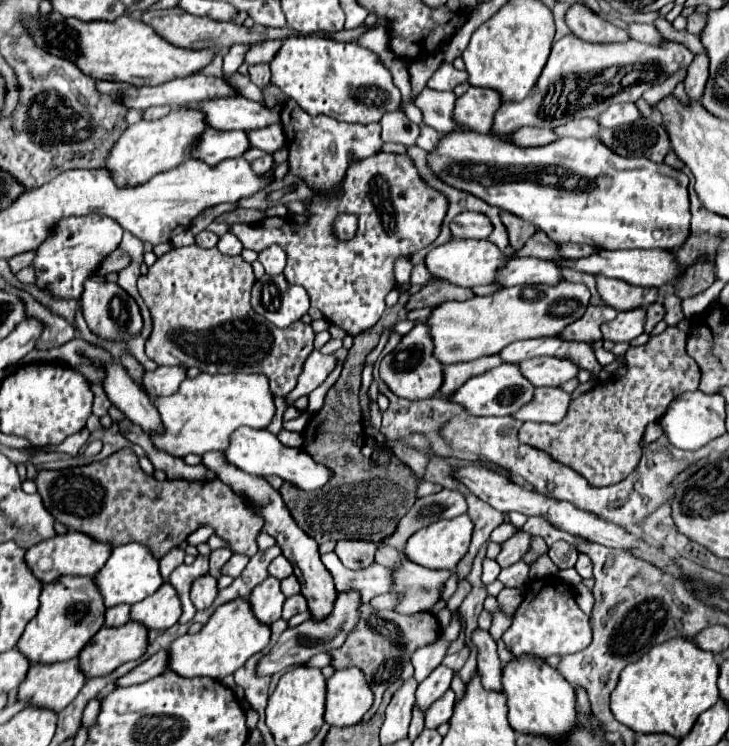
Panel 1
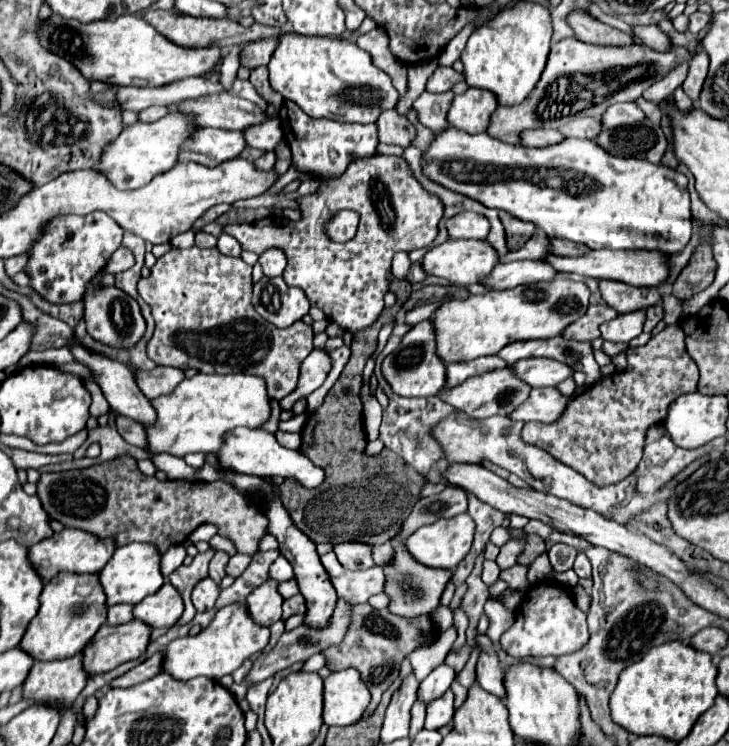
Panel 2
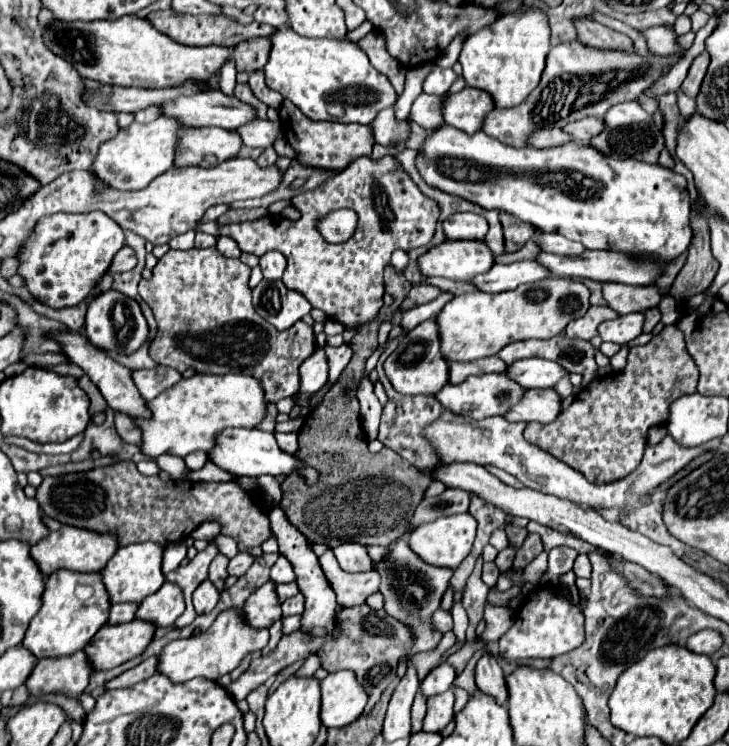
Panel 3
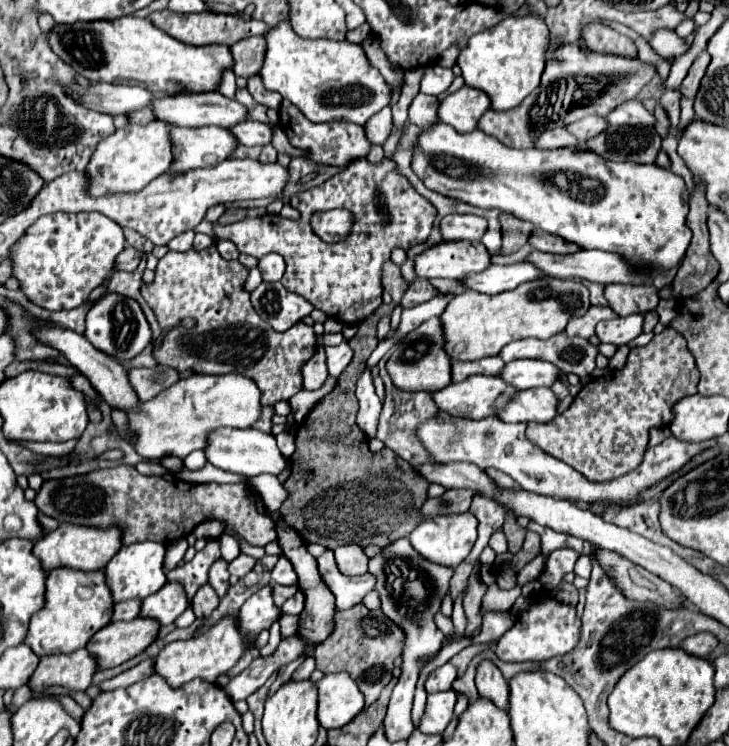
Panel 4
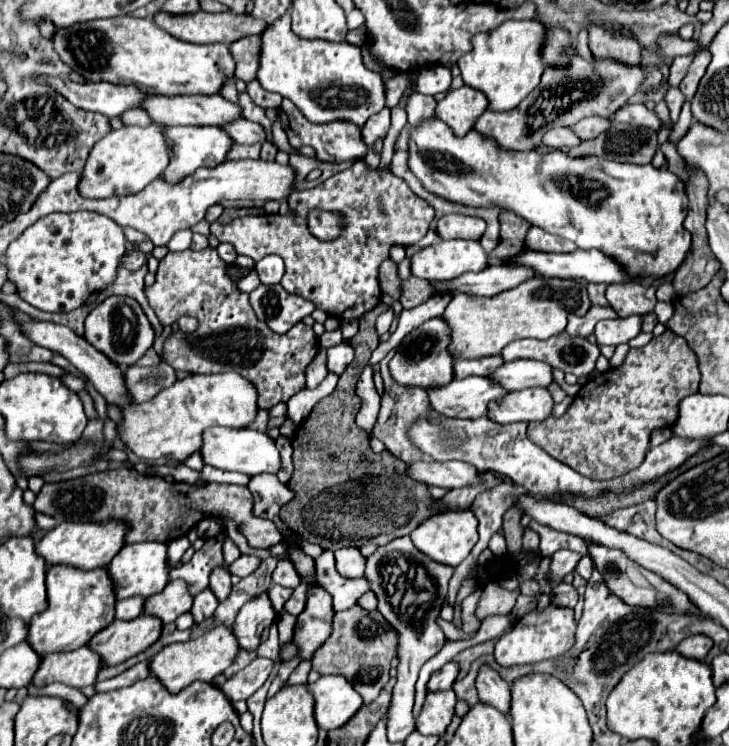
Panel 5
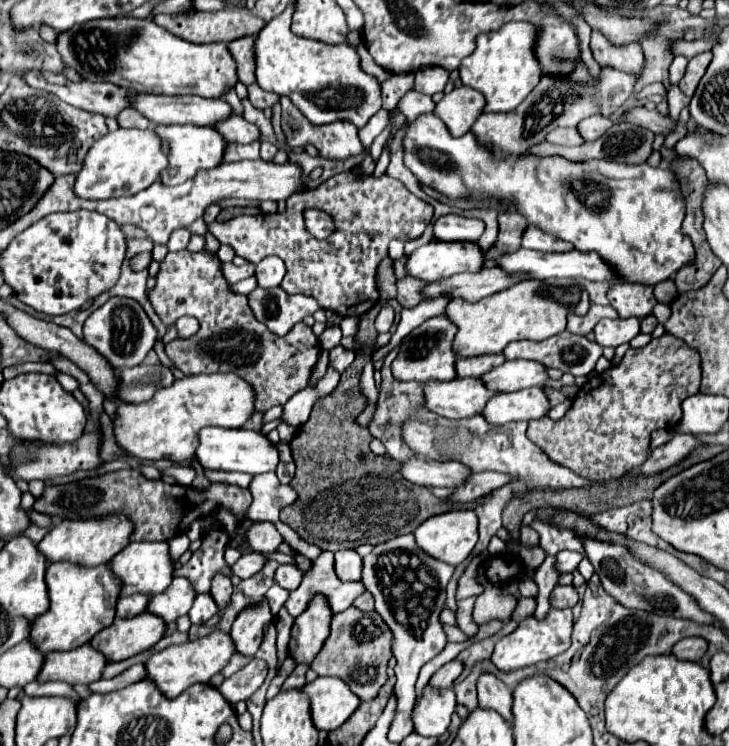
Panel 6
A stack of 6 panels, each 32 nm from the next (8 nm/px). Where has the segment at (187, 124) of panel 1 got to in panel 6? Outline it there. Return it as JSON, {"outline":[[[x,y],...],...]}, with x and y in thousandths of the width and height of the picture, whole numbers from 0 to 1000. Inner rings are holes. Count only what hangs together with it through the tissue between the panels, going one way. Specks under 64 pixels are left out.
{"outline":[[[209,172],[200,174],[159,174],[148,177],[137,188],[132,188],[121,206],[112,214],[112,225],[104,233],[102,260],[121,268],[143,268],[162,263],[184,263],[200,249],[206,249],[217,233],[228,225],[228,206],[222,201],[222,190]]]}

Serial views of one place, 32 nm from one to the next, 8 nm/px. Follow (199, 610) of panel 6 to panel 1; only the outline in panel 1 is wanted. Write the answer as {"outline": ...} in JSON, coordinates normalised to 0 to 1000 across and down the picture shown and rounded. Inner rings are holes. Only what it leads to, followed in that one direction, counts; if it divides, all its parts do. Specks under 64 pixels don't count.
{"outline":[[[283,769],[277,775],[272,775],[272,780],[266,780],[263,786],[263,807],[269,812],[269,818],[280,818],[280,815],[288,815],[294,802],[299,799],[299,788],[296,788],[296,777]]]}

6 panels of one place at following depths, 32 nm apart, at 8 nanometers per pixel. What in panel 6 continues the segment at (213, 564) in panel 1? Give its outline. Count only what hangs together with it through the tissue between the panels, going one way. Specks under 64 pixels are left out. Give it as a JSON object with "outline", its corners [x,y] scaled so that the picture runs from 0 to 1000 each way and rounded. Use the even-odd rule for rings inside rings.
{"outline":[[[294,775],[291,788],[288,788],[288,799],[291,799],[294,807],[299,810],[299,818],[307,815],[307,812],[316,807],[318,794],[321,794],[321,791],[318,791],[316,775]]]}

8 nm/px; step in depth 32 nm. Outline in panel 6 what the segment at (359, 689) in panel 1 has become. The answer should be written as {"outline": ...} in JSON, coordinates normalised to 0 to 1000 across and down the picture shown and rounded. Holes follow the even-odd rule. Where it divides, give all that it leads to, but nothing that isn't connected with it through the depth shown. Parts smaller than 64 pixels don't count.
{"outline":[[[433,909],[414,922],[425,936],[425,957],[436,979],[461,979],[491,949],[494,936],[466,909]]]}

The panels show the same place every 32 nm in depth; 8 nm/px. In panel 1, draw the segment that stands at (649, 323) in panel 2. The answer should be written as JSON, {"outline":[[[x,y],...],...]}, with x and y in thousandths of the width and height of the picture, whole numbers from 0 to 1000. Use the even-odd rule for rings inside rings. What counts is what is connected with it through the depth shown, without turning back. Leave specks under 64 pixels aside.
{"outline":[[[900,405],[900,408],[889,410],[886,418],[889,418],[889,426],[886,426],[886,434],[883,434],[883,445],[892,448],[894,440],[897,440],[908,426],[911,426],[911,410],[908,410],[905,405]]]}

